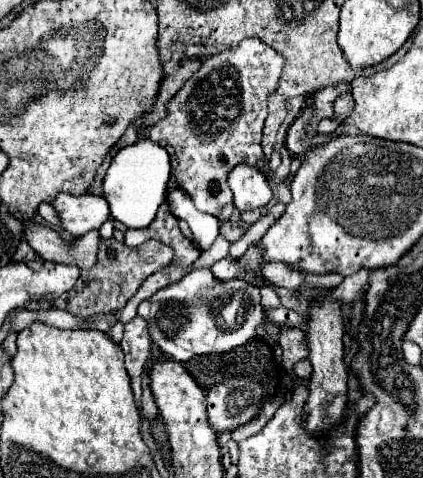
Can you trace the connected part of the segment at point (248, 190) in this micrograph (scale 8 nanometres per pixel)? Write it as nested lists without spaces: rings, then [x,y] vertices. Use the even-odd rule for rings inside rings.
[[[238,164],[228,174],[228,186],[234,194],[234,206],[238,210],[256,210],[268,204],[272,190],[268,180],[258,168]]]

